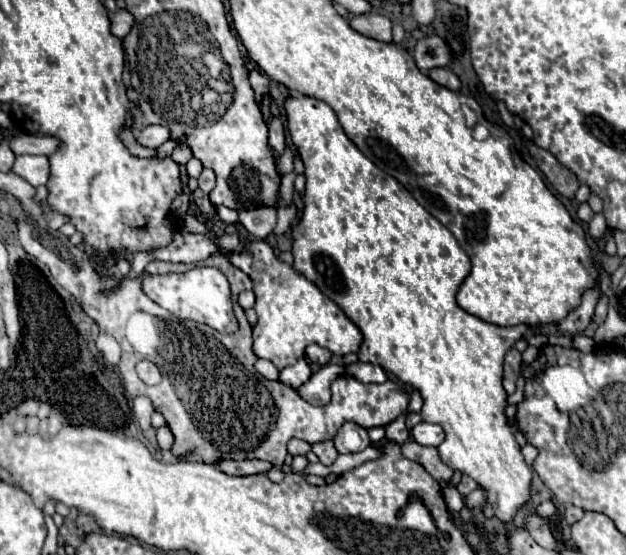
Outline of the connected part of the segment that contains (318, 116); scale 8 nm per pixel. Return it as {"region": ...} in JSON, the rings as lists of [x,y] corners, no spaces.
{"region":[[[299,96],[299,98],[289,98],[285,102],[287,108],[287,126],[289,126],[289,134],[293,144],[297,146],[303,164],[305,164],[305,178],[307,178],[307,186],[305,186],[305,208],[303,208],[303,216],[299,220],[299,224],[293,228],[293,256],[295,256],[295,270],[305,274],[325,296],[329,296],[345,314],[347,318],[357,324],[357,328],[363,332],[363,344],[357,353],[358,360],[363,362],[375,362],[379,366],[383,366],[387,372],[393,372],[401,382],[411,384],[413,388],[417,388],[421,392],[423,398],[423,408],[421,408],[421,416],[425,422],[435,422],[445,430],[445,440],[439,444],[439,456],[441,460],[453,468],[459,470],[461,474],[473,478],[477,482],[479,488],[483,488],[487,492],[485,498],[485,508],[483,508],[483,516],[485,518],[499,518],[501,522],[511,522],[517,514],[517,510],[521,506],[525,506],[531,500],[531,478],[533,478],[533,470],[525,464],[523,456],[521,456],[521,448],[515,442],[515,432],[511,422],[505,416],[505,406],[507,406],[507,394],[503,390],[503,360],[507,350],[525,336],[525,332],[529,328],[525,326],[511,326],[511,328],[501,328],[495,324],[487,324],[483,320],[479,320],[477,316],[467,314],[463,308],[457,306],[455,294],[457,288],[463,284],[463,280],[469,276],[471,272],[471,260],[465,254],[465,250],[457,244],[457,240],[453,238],[453,234],[449,234],[449,230],[445,230],[445,226],[441,226],[441,222],[437,222],[437,218],[433,218],[423,206],[419,206],[419,202],[395,180],[389,178],[385,172],[381,174],[381,170],[377,170],[377,166],[345,136],[343,128],[337,122],[337,114],[333,112],[333,108],[329,108],[325,102],[317,100],[317,98],[309,98],[309,96]]]}

